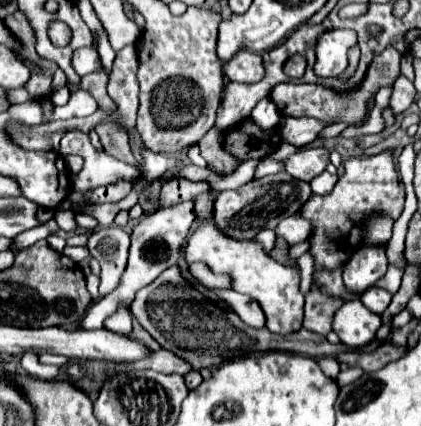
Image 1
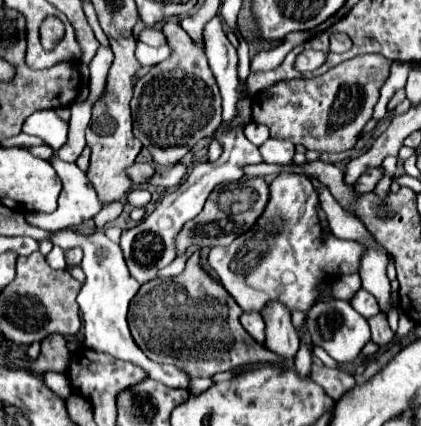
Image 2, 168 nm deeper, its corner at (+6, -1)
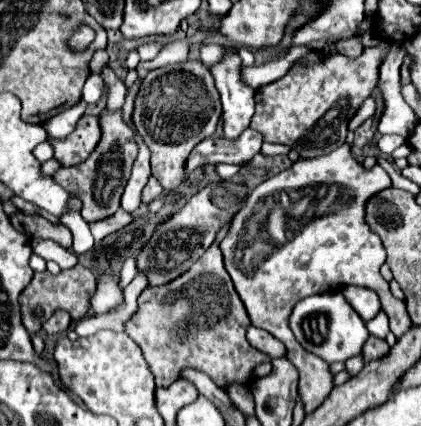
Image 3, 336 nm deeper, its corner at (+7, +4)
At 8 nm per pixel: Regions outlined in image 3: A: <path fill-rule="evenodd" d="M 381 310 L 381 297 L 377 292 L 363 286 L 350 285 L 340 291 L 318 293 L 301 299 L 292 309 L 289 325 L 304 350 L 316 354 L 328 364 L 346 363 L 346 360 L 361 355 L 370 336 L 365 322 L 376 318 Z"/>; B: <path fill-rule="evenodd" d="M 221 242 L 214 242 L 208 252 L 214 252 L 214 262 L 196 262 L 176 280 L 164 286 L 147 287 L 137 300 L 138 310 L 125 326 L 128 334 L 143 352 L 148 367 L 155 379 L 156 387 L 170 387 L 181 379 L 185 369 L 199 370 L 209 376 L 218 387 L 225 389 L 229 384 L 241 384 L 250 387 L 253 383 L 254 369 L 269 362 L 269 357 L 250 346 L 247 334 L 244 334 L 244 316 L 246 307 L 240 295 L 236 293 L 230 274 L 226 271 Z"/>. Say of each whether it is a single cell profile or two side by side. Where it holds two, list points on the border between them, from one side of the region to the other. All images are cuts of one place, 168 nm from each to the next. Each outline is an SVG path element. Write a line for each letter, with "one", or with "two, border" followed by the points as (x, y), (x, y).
A: two, border (339, 292), (351, 307), (364, 323)
B: one

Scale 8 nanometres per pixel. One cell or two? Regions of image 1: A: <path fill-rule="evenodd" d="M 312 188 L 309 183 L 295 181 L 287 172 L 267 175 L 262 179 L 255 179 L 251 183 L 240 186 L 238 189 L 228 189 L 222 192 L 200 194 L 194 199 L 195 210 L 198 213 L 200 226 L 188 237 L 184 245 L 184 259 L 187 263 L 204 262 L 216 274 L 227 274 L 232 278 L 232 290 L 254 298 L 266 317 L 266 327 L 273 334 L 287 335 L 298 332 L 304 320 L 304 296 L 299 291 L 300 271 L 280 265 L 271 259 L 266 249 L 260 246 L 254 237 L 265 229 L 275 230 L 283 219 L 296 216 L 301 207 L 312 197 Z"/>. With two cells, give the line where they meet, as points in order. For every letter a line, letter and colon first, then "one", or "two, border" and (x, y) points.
A: two, border (215, 193), (209, 216), (211, 223), (231, 238), (253, 239)

